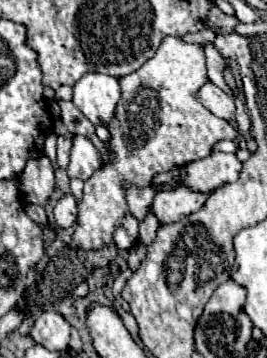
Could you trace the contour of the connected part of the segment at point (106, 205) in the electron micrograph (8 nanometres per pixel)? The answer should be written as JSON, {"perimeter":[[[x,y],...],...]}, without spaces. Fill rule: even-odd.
{"perimeter":[[[166,37],[152,59],[118,81],[122,89],[122,99],[116,107],[118,125],[112,121],[108,127],[112,135],[112,163],[98,169],[84,183],[84,197],[78,203],[78,227],[72,241],[82,249],[102,249],[114,241],[112,233],[128,213],[122,189],[124,181],[146,187],[154,175],[198,161],[210,153],[216,141],[236,137],[236,129],[228,121],[214,117],[200,105],[198,91],[208,81],[208,73],[204,49],[198,43]]]}

